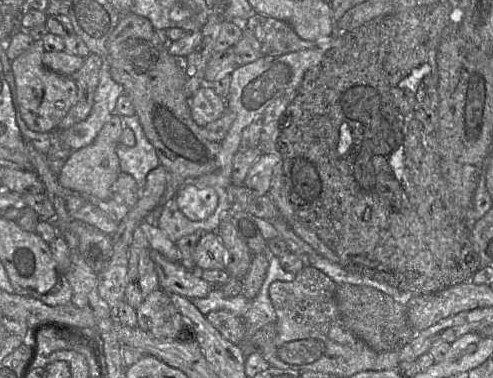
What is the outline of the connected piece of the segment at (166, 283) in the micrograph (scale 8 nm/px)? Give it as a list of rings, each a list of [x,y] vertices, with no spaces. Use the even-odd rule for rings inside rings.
[[[151,249],[150,256],[155,265],[160,288],[168,294],[176,293],[190,298],[204,298],[213,287],[197,274],[198,270],[189,270],[181,262],[173,262],[160,252]]]

